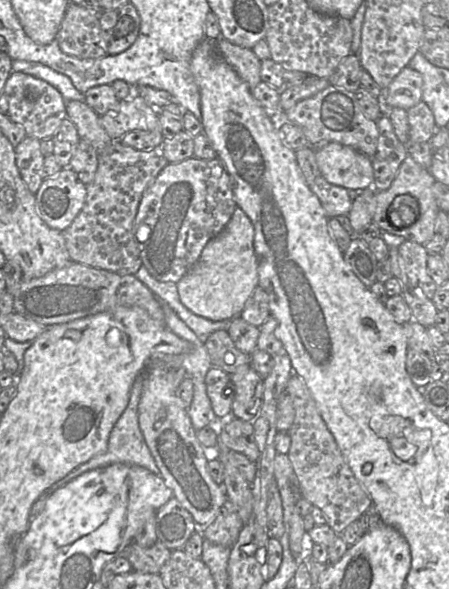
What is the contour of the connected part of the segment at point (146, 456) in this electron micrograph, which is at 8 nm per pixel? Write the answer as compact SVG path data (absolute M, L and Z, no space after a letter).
M141 373L136 378L132 386L129 396L129 401L125 410L123 411L123 413L121 414L121 416L119 417L119 419L117 420L117 422L115 423L115 425L113 426L110 432L107 450L102 454L94 456L87 462L83 463L82 465L74 469L64 478L53 484L52 487L48 489L48 493L62 487L63 485L65 485L75 477L79 476L80 474L83 474L84 472L102 468L113 463L123 463L123 464L141 466L148 469L149 471L151 471L156 475L161 474L144 440L138 422L138 404L143 388L143 383L144 383L144 373Z

